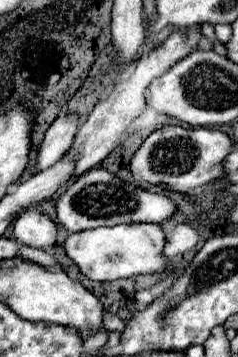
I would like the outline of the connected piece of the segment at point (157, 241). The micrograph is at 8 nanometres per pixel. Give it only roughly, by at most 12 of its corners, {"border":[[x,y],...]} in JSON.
{"border":[[158,223],[72,233],[64,247],[92,281],[170,267]]}

